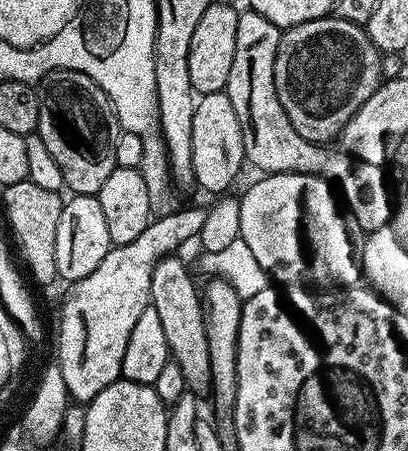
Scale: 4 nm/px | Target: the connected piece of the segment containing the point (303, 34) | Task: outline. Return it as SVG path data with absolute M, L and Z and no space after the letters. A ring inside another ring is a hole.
M337 16L317 18L283 29L282 39L276 48L274 83L276 96L280 104L284 104L284 112L288 112L292 128L296 128L296 132L300 132L300 136L304 136L304 140L309 142L333 143L360 106L376 92L379 83L383 81L380 72L381 59L382 54L367 36L365 26L357 26Z

